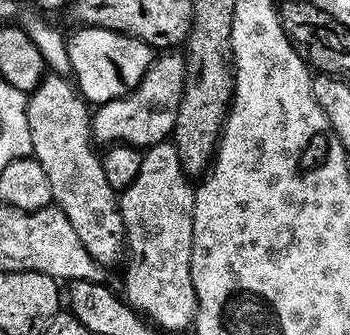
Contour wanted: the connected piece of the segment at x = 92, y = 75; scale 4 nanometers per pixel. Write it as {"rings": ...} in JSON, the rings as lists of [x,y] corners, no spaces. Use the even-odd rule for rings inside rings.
{"rings":[[[84,27],[76,32],[80,33],[67,38],[68,54],[72,64],[71,76],[85,102],[99,107],[107,101],[135,94],[139,90],[140,81],[152,65],[154,58],[152,46],[109,29]]]}

